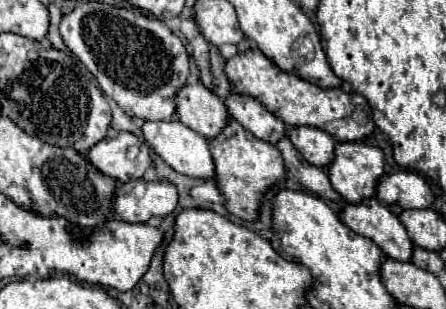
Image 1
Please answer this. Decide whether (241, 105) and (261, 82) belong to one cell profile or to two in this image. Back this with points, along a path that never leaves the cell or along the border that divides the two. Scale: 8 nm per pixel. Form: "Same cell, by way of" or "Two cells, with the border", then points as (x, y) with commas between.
Two cells, with the border (231, 91), (259, 100), (276, 118), (280, 118), (282, 122), (285, 122), (288, 128)

